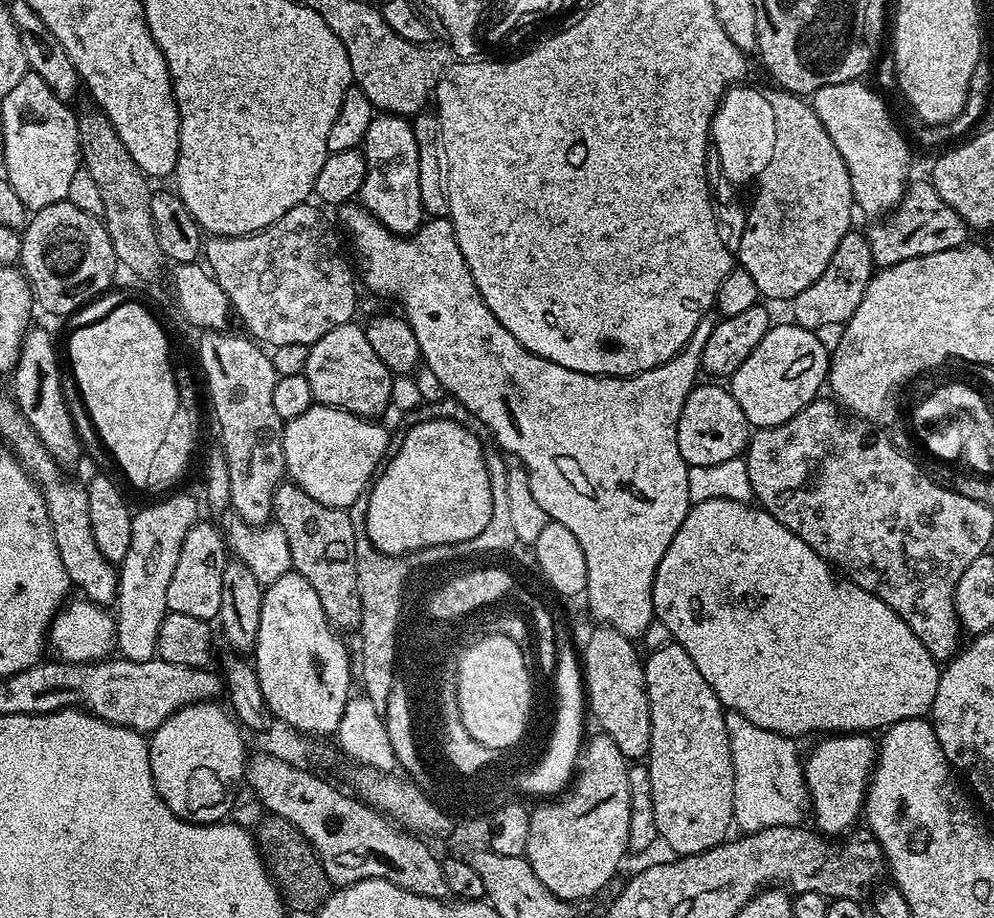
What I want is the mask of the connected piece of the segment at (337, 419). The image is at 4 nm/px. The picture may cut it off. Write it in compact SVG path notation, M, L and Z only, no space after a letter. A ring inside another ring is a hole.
M313 403L312 408L306 410L306 414L298 414L298 418L285 423L282 450L287 479L302 490L306 490L306 494L310 494L314 502L322 502L322 506L347 510L358 497L369 491L378 469L385 463L390 452L388 432L382 425L376 423L380 422L367 416L355 416L341 408Z

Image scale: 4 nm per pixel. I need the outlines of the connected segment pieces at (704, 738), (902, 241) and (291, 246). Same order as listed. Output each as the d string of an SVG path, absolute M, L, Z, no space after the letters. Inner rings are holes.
M667 642L653 650L643 661L646 694L650 706L650 750L646 757L650 790L654 798L656 835L673 848L677 857L693 856L725 843L733 831L734 762L730 754L730 738L726 734L726 711L718 694L698 674L698 666L675 642Z
M931 182L909 183L904 197L884 222L881 228L867 229L866 232L870 250L874 254L874 262L880 268L906 262L906 258L938 254L938 250L961 248L970 240L968 224L940 197L935 184Z
M305 202L286 210L278 222L260 232L251 232L248 236L212 236L203 241L202 256L205 261L208 259L207 271L222 286L235 319L237 316L244 323L243 331L261 345L273 349L303 343L310 346L330 334L330 330L353 323L358 280L349 257L347 260L340 253L335 230L319 210L315 203Z

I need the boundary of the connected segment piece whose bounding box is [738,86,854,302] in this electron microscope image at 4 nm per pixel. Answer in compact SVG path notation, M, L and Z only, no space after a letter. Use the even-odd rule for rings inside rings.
M772 86L772 89L767 89L764 92L764 96L767 102L770 102L771 109L774 110L774 125L777 130L774 156L770 159L768 172L764 174L764 184L756 188L760 191L760 220L758 220L758 224L754 222L754 234L752 236L742 236L738 256L752 254L752 252L746 252L746 248L752 246L754 242L760 242L760 246L758 246L760 250L756 254L752 254L752 256L756 256L756 262L748 262L744 268L754 278L754 283L757 284L761 297L765 301L784 300L784 302L791 302L798 293L806 290L806 286L810 286L810 282L814 282L814 278L818 278L818 274L822 274L822 270L826 270L826 262L830 262L830 257L834 255L838 242L842 242L842 234L846 234L853 227L852 212L854 213L854 201L852 199L852 187L850 186L850 174L846 170L846 162L842 162L842 154L838 154L838 146L834 146L834 142L830 142L830 134L826 134L826 130L822 126L822 122L812 108L811 103L799 95L785 92L779 86Z

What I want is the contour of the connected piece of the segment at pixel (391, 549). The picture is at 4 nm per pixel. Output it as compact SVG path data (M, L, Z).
M424 420L405 434L400 449L395 452L396 449L375 477L367 495L369 508L363 531L378 551L400 556L439 544L462 543L485 529L491 516L491 482L488 481L483 446L469 425L456 420Z

